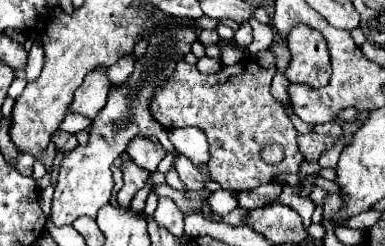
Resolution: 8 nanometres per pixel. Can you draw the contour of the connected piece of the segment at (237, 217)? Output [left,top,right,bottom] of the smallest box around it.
[219,206,249,226]

